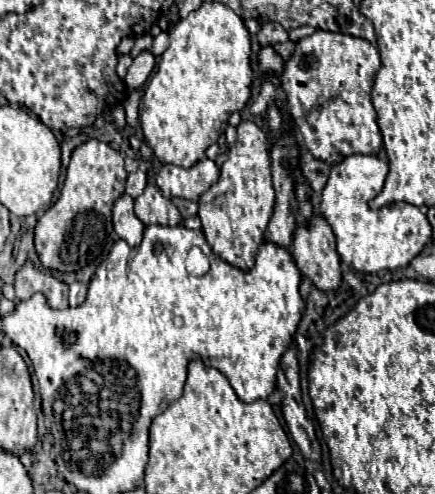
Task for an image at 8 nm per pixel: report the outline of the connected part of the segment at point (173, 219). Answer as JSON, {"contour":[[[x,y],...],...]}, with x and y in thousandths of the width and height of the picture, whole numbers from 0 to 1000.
{"contour":[[[338,372],[329,393],[320,401],[310,401],[310,433],[333,457],[338,453],[370,453],[370,457],[416,453],[411,425],[352,372]]]}

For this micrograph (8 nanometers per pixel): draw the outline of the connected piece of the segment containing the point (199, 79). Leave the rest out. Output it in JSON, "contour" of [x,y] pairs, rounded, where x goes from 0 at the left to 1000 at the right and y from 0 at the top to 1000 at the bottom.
{"contour":[[[467,4],[467,12],[457,20],[444,20],[425,40],[411,40],[393,61],[389,61],[389,97],[375,105],[370,121],[366,121],[366,134],[361,134],[361,150],[343,162],[338,178],[333,178],[333,190],[329,190],[329,215],[333,223],[324,227],[324,259],[329,259],[329,271],[333,271],[333,283],[343,291],[343,300],[352,304],[352,312],[370,324],[370,328],[389,328],[389,332],[402,332],[402,336],[421,336],[421,340],[434,340],[444,336],[448,328],[467,324],[471,320],[471,304],[503,283],[503,275],[517,267],[522,259],[522,239],[554,223],[572,198],[577,198],[577,170],[582,170],[582,138],[577,138],[577,73],[572,73],[572,61],[563,57],[559,40],[526,16],[526,12],[513,12],[508,4]]]}

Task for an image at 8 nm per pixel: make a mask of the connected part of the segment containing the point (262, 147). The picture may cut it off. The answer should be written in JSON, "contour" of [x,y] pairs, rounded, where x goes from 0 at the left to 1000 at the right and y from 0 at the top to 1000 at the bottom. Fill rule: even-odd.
{"contour":[[[559,243],[545,255],[545,287],[526,304],[526,320],[508,336],[503,364],[462,393],[457,429],[467,474],[485,506],[517,530],[572,547],[586,534],[591,498],[609,482],[614,449],[628,433],[632,389],[623,372],[623,320],[618,283],[600,259]]]}

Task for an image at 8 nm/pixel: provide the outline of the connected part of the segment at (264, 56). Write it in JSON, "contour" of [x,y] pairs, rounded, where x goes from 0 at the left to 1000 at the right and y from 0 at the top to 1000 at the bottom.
{"contour":[[[623,93],[600,97],[600,105],[595,105],[595,134],[600,134],[605,150],[618,146],[618,142],[628,142],[641,154],[651,146],[651,121],[632,109],[632,101]]]}

